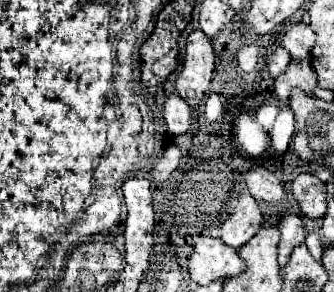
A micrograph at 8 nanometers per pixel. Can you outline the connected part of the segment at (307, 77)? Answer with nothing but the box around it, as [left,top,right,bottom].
[276,60,318,100]

